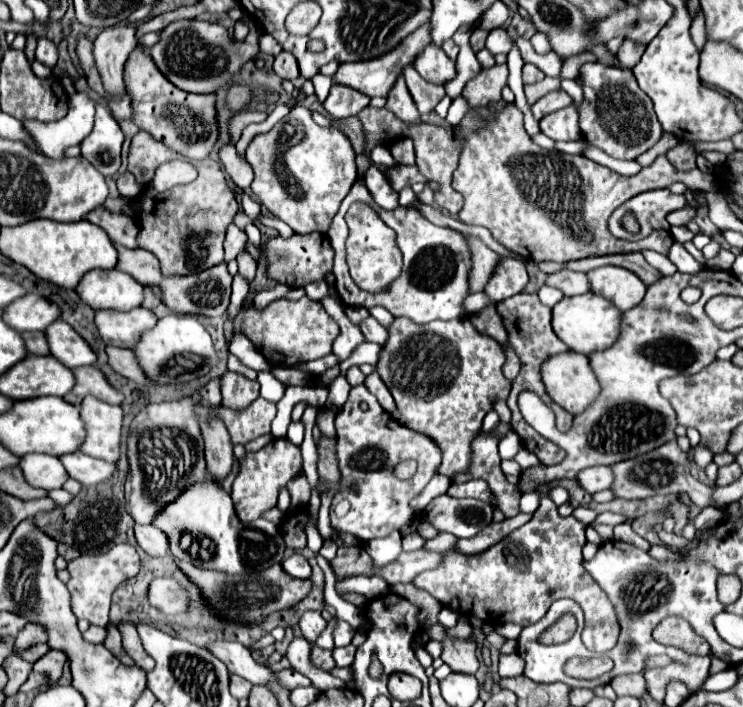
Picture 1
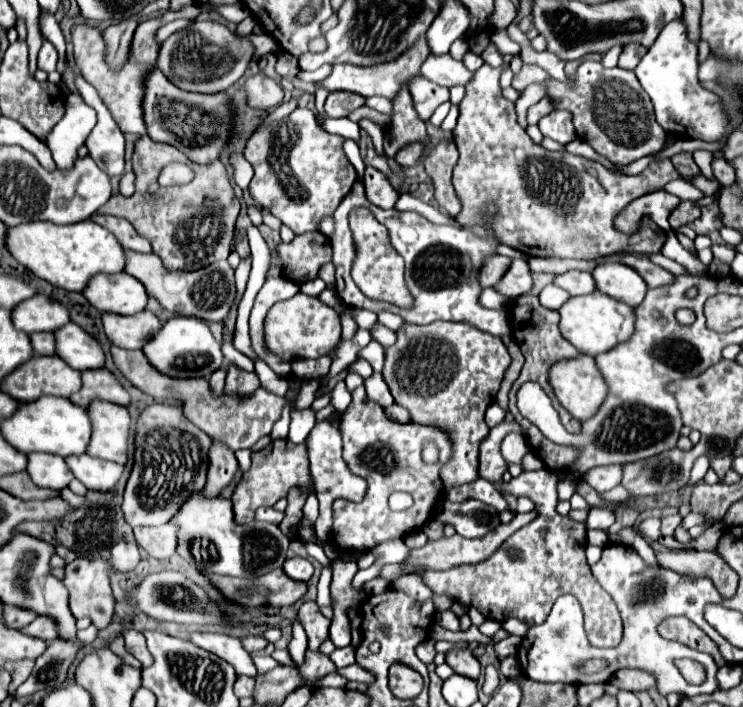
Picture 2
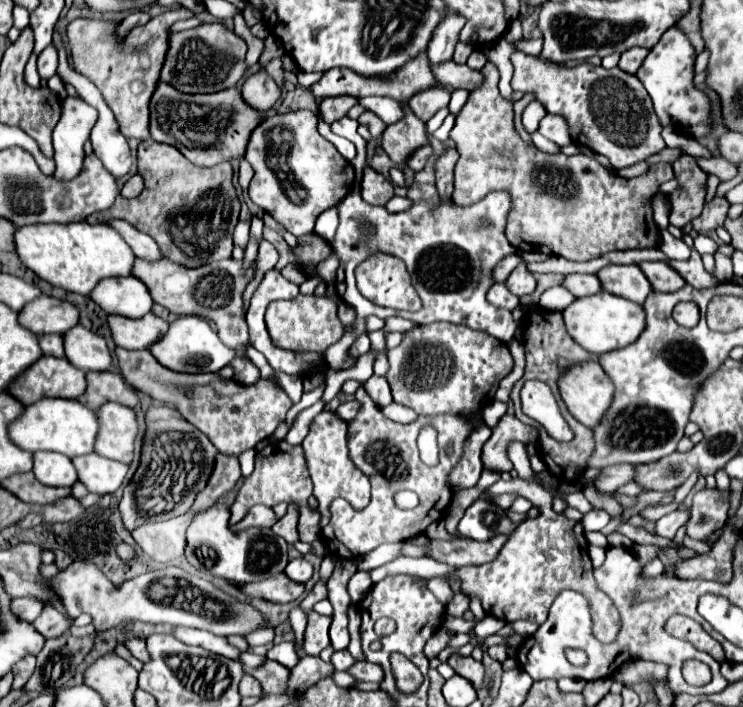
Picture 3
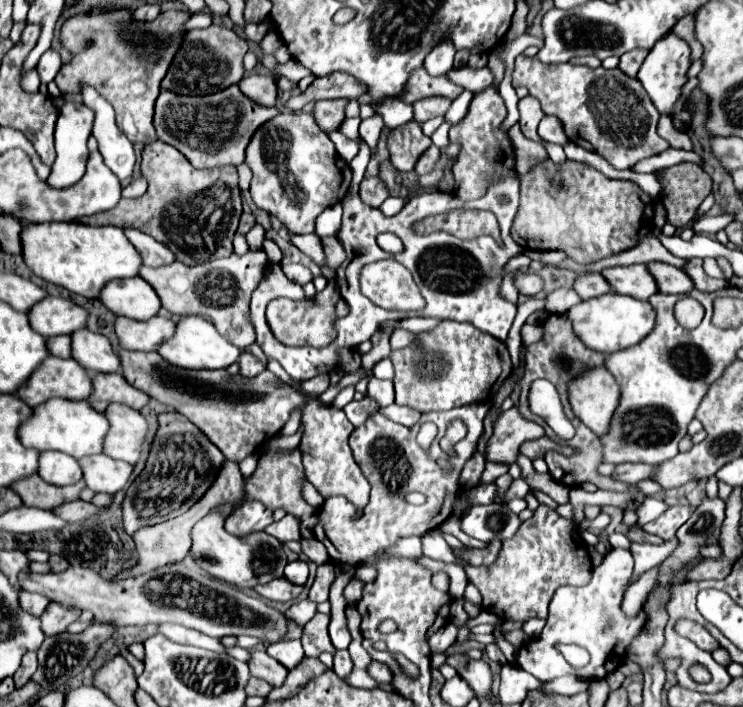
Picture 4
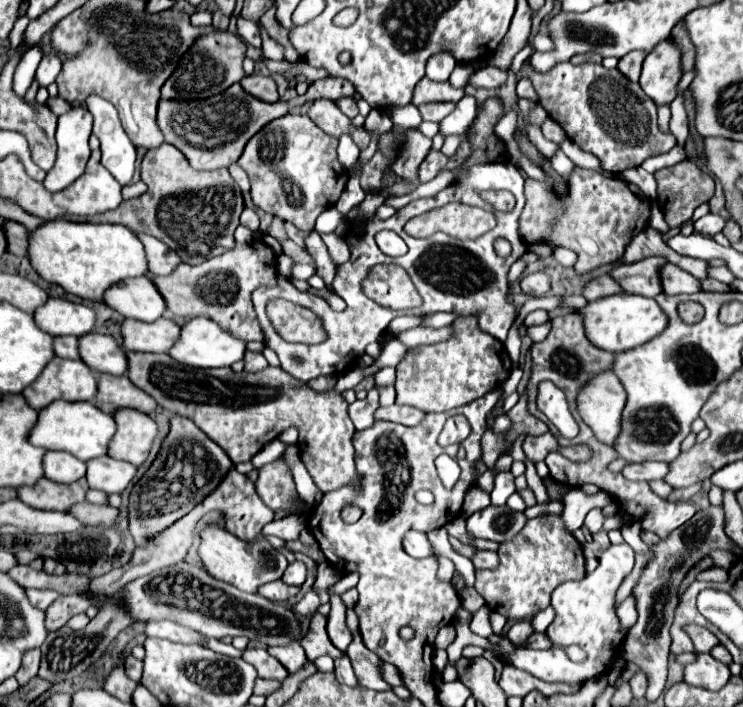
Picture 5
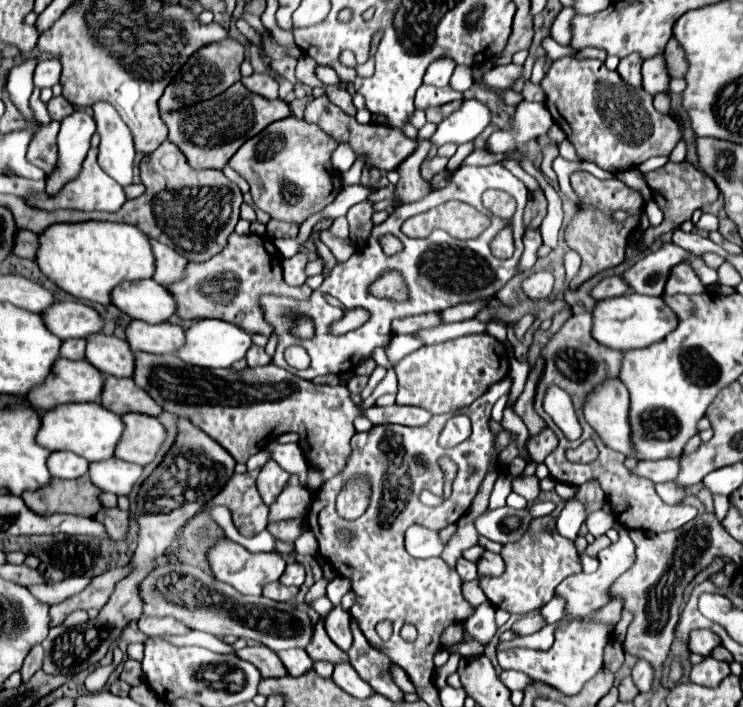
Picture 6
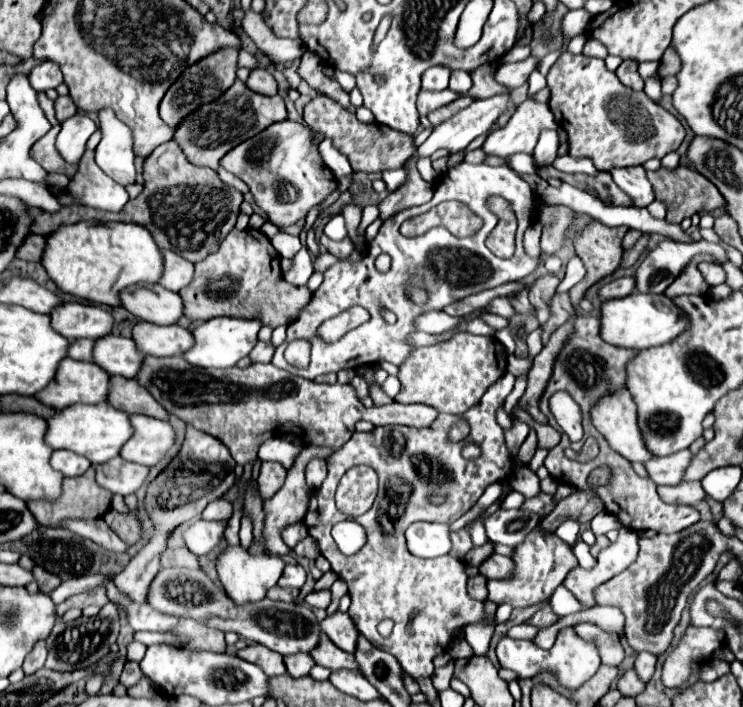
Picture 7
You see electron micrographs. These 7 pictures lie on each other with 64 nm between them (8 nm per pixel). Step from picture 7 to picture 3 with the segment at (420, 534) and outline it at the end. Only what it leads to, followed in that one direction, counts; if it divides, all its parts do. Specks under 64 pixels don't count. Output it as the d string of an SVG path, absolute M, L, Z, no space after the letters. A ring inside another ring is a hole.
M402 540L402 542L394 542L394 544L384 544L384 546L378 546L376 550L372 550L370 554L362 556L358 560L358 570L372 570L376 566L382 566L382 564L388 564L392 560L396 560L398 556L402 556L402 548L406 544L412 544L410 540Z

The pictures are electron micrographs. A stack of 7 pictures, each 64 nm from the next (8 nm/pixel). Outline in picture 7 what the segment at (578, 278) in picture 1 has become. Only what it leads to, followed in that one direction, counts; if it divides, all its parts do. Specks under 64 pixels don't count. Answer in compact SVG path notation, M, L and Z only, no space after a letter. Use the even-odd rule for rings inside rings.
M624 276L618 280L612 280L610 284L600 288L600 300L612 300L612 298L624 298L630 296L636 290L634 278L632 276Z

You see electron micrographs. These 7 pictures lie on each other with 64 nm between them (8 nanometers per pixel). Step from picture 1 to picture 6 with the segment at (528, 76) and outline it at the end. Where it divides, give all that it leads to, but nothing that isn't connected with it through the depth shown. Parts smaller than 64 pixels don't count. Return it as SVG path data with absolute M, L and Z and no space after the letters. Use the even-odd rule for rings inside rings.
M558 58L554 60L550 72L542 80L542 90L546 92L546 108L550 110L554 122L566 132L566 138L574 144L576 154L582 160L590 160L602 170L618 172L640 166L652 156L668 156L674 146L682 140L682 130L670 114L662 114L652 106L652 96L644 88L628 86L618 72L608 72L604 62L590 58Z

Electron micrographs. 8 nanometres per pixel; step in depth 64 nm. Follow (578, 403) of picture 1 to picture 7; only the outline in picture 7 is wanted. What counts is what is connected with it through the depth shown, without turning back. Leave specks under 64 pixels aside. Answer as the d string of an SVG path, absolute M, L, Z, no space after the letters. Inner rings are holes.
M624 388L624 390L616 390L614 394L610 396L604 396L602 400L596 402L596 406L592 408L592 424L596 426L596 430L608 440L608 444L620 454L624 456L626 460L630 462L640 462L640 464L646 464L648 460L654 458L654 454L648 450L648 446L644 444L644 436L640 432L640 426L638 426L638 416L636 416L636 404L630 396L630 392Z

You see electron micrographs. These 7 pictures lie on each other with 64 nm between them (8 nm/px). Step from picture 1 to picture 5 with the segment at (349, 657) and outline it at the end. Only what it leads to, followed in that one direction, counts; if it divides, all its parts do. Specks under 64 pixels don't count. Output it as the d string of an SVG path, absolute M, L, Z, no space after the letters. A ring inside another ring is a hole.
M348 656L336 660L336 670L334 670L334 674L336 674L336 680L338 680L340 684L346 684L346 686L350 686L350 688L362 688L362 686L358 684L358 680L356 680L356 674L354 674L354 670L352 670L352 666L350 666Z

